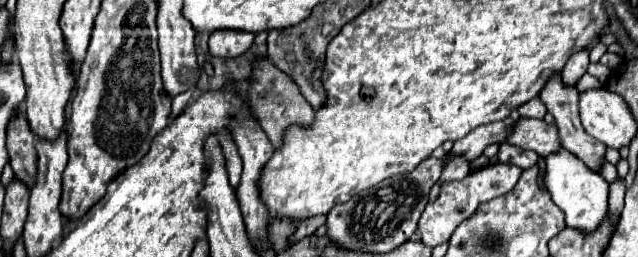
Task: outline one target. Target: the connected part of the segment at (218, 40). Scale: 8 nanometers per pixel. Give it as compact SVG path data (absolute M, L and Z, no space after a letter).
M214 30L210 34L210 52L214 56L240 56L242 52L246 52L250 48L250 44L254 42L254 34L252 32L238 32L238 30Z

